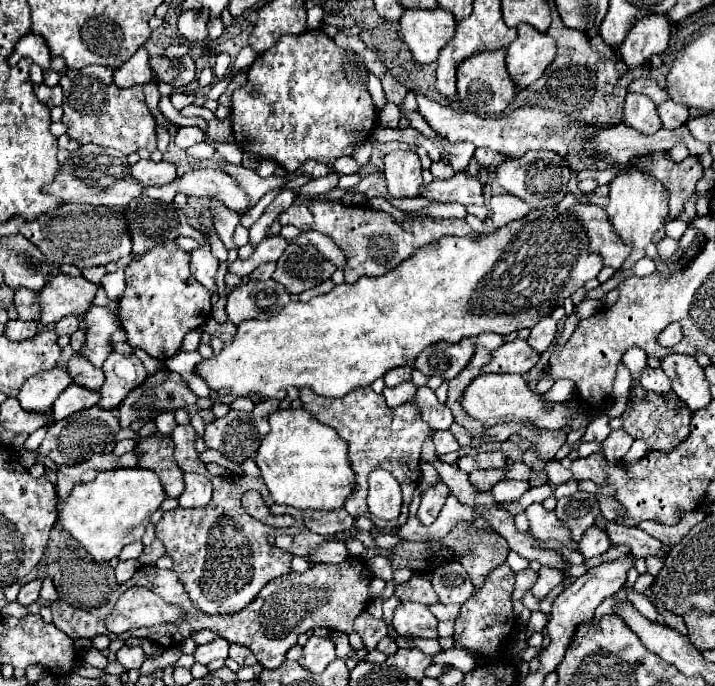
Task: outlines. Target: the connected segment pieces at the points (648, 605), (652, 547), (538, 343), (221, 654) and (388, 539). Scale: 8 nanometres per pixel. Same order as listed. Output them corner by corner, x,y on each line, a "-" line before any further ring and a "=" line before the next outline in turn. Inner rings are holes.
625,587
628,600
643,614
646,618
649,618
651,621
656,621
658,612
655,606
648,600
648,598
634,590
633,587
=
599,516
597,522
605,524
605,530
609,532
613,544
627,544
631,552
635,552
635,556
655,556
655,558
667,556
667,552
661,554
663,544
637,526
623,526
623,524
613,524
613,522
607,524
603,516
=
547,316
547,318
543,318
543,320
531,330
531,336
527,338
527,344
541,354
541,352
545,352
545,350
553,344
555,332
557,332
557,322
555,322
551,316
=
215,638
213,642
209,644
203,644
203,646
197,646
195,650
195,660
201,662
201,664
209,664
217,658
227,658
227,652
229,652
229,642
223,640
223,638
=
379,534
379,536
375,536
373,540
375,540
377,546
383,548
383,550
389,550
389,548
393,548
395,544
401,542
401,538
397,538
397,536
393,536
393,534

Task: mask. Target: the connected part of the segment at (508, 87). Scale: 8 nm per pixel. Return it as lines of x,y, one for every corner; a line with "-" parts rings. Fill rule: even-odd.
493,50
493,52
481,52
471,58
467,58
459,68
457,68
457,96
459,100
473,108
479,116
483,114
501,114
505,108
513,102
515,98
515,82
511,80
507,66
505,66
505,56
507,50

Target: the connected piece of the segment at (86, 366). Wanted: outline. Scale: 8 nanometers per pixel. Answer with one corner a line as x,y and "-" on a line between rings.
73,354
69,364
69,374
73,378
73,382
89,388
89,390
99,390
105,382
105,374
101,368
89,364
89,360
85,356
79,356
79,354

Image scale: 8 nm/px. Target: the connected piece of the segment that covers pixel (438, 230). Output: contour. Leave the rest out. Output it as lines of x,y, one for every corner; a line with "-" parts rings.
311,202
311,204
293,204
283,214
279,222
293,224
299,230
317,230
329,236
345,254
345,282
355,284
361,276
381,276
403,260
413,256
415,250
425,244
437,242
445,234
453,236
475,236
471,226
465,220
437,220
437,218
407,218
403,224
395,222
387,212
373,210
369,206
345,206
343,202

